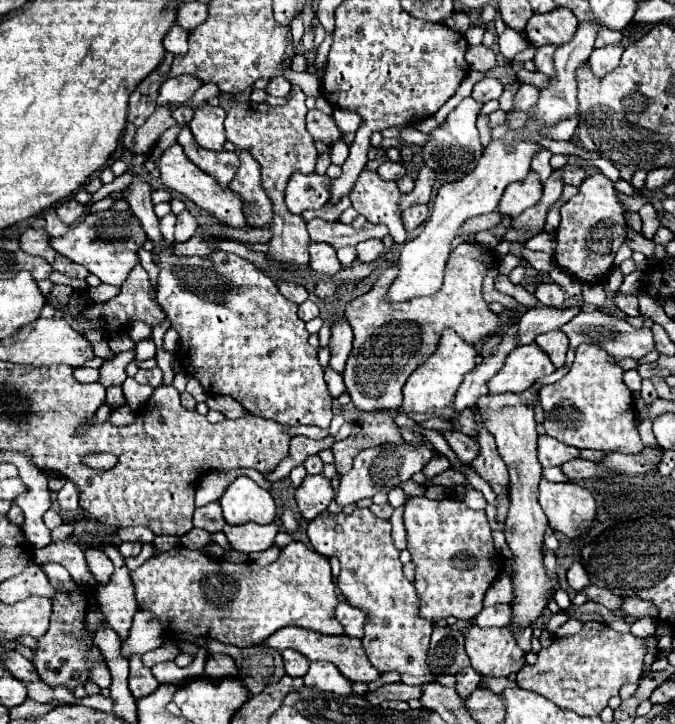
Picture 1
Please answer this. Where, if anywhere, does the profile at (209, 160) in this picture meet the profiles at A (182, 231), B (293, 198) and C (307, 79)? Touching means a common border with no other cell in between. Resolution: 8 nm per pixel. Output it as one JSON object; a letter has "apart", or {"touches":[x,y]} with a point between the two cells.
{"A":"apart","B":"apart","C":"apart"}

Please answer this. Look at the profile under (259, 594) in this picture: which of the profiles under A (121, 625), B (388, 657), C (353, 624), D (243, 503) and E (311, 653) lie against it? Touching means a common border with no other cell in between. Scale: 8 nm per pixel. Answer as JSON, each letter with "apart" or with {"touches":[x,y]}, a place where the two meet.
{"A":{"touches":[133,590]},"B":{"touches":[320,553]},"C":{"touches":[338,619]},"D":"apart","E":{"touches":[302,628]}}

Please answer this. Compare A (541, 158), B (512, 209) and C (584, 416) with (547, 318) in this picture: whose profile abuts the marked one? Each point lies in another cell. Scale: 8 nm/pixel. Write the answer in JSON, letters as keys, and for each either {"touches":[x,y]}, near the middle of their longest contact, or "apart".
{"A":"apart","B":"apart","C":"apart"}

